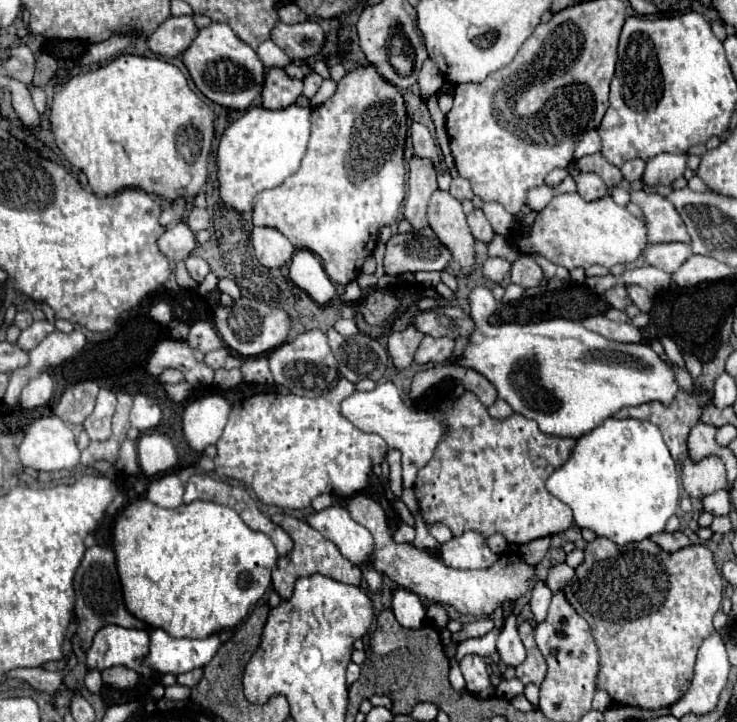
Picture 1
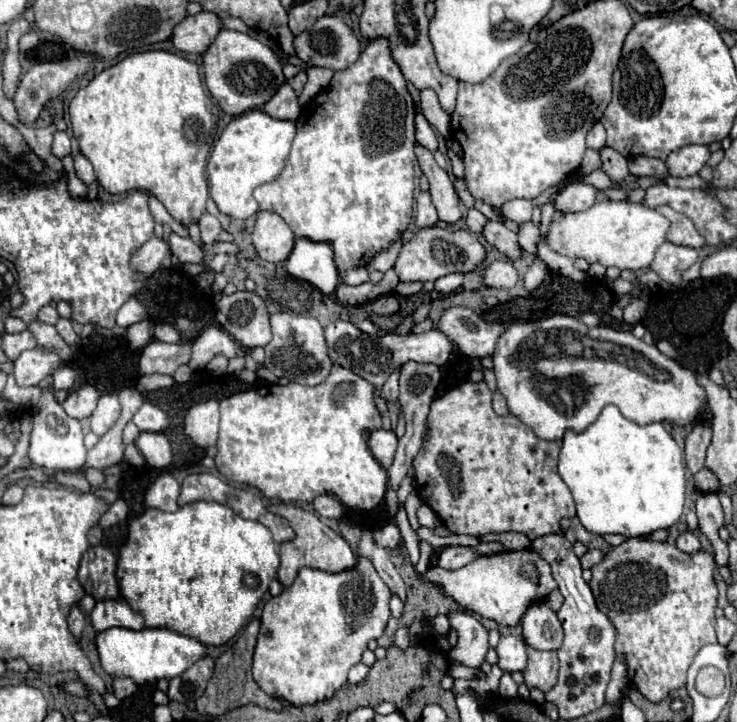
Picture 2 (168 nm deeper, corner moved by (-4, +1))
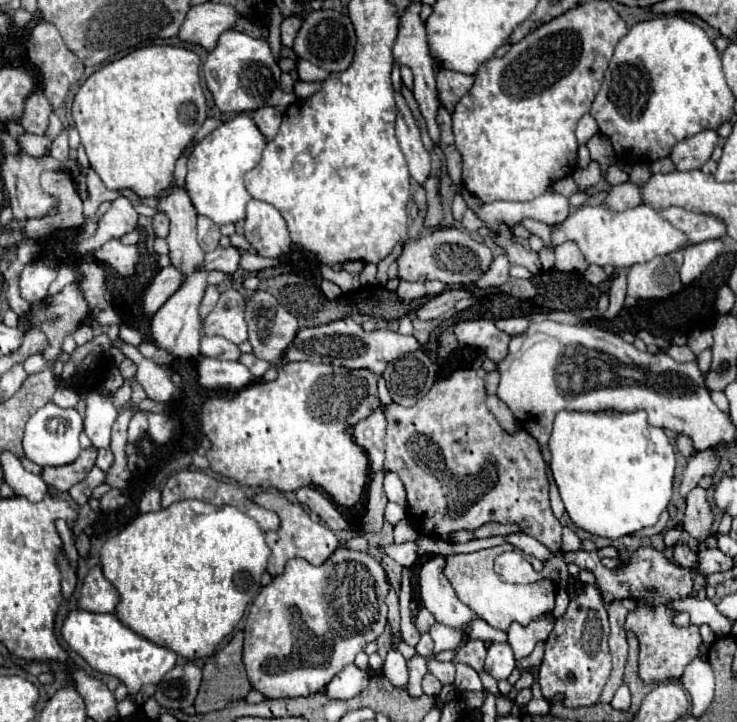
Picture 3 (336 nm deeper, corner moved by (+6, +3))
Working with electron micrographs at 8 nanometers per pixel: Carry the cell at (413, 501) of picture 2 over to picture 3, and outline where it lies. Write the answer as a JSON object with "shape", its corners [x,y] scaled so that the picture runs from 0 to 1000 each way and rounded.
{"shape":[[[544,720],[536,729],[536,753],[547,753],[547,751],[560,751],[566,748],[566,734],[560,734],[560,729],[555,729],[552,720]]]}

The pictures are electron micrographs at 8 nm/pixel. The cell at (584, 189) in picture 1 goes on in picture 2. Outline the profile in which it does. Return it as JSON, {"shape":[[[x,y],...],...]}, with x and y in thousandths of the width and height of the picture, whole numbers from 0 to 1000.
{"shape":[[[794,252],[786,255],[772,255],[753,277],[753,288],[764,291],[764,294],[786,294],[786,291],[796,291],[807,283],[810,277],[810,260]]]}

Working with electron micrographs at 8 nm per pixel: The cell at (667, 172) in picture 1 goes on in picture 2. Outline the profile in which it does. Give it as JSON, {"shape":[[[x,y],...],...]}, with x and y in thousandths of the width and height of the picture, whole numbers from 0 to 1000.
{"shape":[[[927,202],[916,211],[910,211],[902,222],[902,230],[905,230],[905,238],[908,244],[921,244],[921,247],[929,247],[929,244],[940,244],[946,241],[957,224],[962,222],[965,211],[959,202]]]}

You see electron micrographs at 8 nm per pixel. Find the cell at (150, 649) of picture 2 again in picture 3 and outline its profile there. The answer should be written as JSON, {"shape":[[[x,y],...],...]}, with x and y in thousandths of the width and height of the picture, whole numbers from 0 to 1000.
{"shape":[[[96,845],[83,867],[83,881],[107,909],[118,914],[129,928],[140,934],[159,936],[175,958],[186,961],[194,947],[213,947],[237,920],[240,906],[224,895],[213,895],[194,881],[183,878],[178,870],[164,864],[156,850],[129,850],[115,845]]]}

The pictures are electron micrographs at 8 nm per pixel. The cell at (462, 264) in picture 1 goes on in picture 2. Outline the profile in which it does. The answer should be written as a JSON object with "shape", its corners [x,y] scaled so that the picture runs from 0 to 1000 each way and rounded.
{"shape":[[[566,202],[563,213],[566,213],[574,241],[582,249],[582,266],[585,266],[588,283],[596,294],[596,305],[607,307],[607,310],[623,307],[628,302],[628,296],[623,291],[623,274],[612,258],[607,238],[593,230],[593,224],[588,222],[588,213],[582,208],[577,208],[574,202]]]}

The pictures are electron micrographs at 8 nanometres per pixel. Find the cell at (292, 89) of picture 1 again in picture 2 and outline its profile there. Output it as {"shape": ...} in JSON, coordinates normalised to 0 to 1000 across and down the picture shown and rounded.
{"shape":[[[387,114],[376,130],[357,147],[357,152],[365,158],[365,161],[373,161],[379,166],[403,166],[406,163],[406,144],[403,144],[403,130],[400,125]]]}

